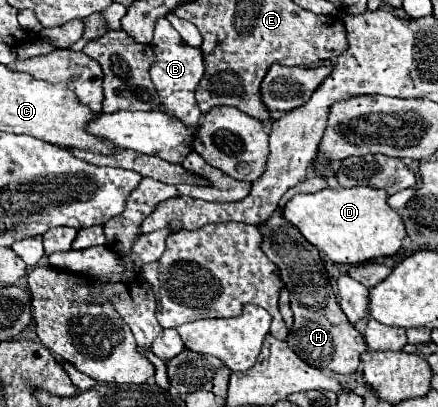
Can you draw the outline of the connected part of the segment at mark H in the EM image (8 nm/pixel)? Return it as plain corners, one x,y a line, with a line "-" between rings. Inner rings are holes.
313,176
313,178
299,182
289,192
285,192
277,214
273,214
265,224
259,226
259,230
263,234
261,248
267,254
267,258
271,262
275,262
275,266
279,266
285,288
291,294
291,310
295,316
293,328
287,336
287,344
291,346
291,350
299,358
303,358
307,364
311,364
319,370
329,370
335,374
353,374
359,366
359,356
363,352
367,352
365,338
355,330
355,326
351,326
351,322
347,320
347,316
339,308
337,298
335,298
331,284
329,284
329,276
323,268
319,250
315,246
311,246
299,234
299,230
293,228
289,222
285,222
283,216
279,214
281,208
287,204
287,200
291,200
295,194
317,192
317,190
323,190
325,186
327,186
327,178

